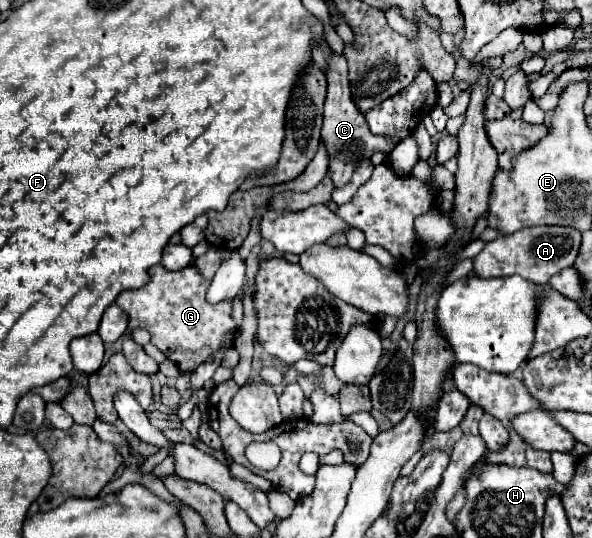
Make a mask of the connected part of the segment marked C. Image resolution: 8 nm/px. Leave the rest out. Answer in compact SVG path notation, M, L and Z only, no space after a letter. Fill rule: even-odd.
M332 52L332 56L328 58L328 68L326 68L326 78L328 78L328 94L326 94L326 102L324 102L324 126L322 126L322 140L328 148L328 156L330 156L330 170L328 176L332 176L334 186L344 186L352 172L354 166L366 158L364 150L384 150L386 154L394 150L394 138L392 136L374 136L364 120L364 114L358 110L358 106L352 100L352 92L350 92L350 80L348 80L348 66L346 66L346 58L342 54Z

